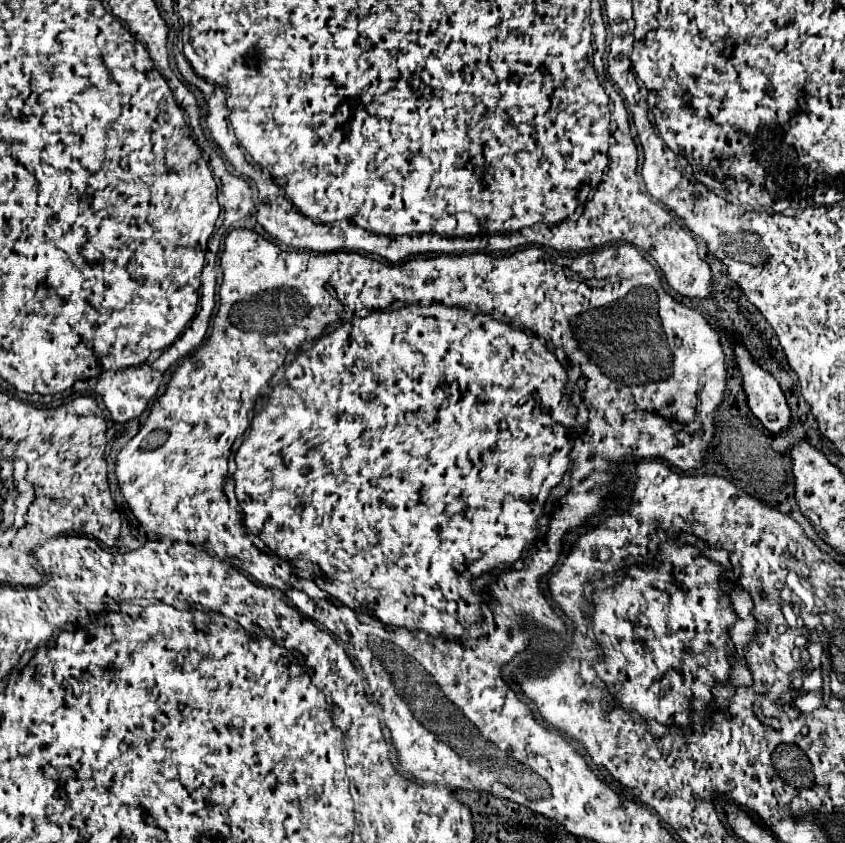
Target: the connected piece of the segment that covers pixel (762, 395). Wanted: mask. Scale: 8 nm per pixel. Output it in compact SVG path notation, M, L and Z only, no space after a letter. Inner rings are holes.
M736 343L734 351L738 369L744 377L748 407L770 433L780 435L790 427L792 415L778 381L750 357L748 349L742 343Z

